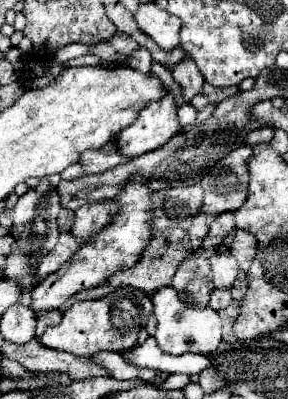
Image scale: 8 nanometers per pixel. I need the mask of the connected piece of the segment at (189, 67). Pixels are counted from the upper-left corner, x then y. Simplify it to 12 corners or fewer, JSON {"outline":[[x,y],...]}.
{"outline":[[189,54],[173,66],[185,102],[197,96],[205,82]]}

